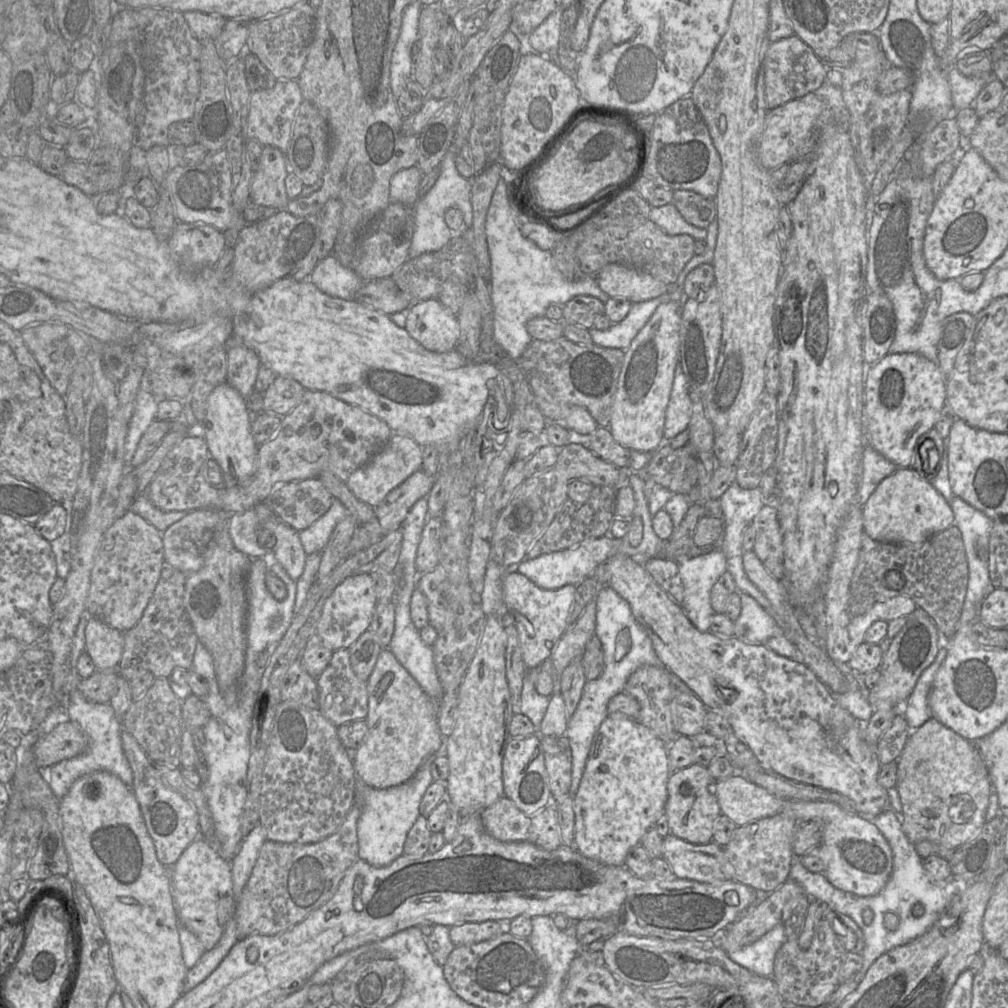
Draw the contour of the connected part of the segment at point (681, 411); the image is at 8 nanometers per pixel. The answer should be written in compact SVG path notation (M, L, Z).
M679 346L679 363L677 364L675 369L672 391L666 409L666 417L665 417L664 432L663 432L664 440L669 440L674 438L676 437L676 435L678 435L679 433L681 433L682 431L688 428L688 424L691 418L691 409L692 409L692 401L690 398L689 386L685 374L680 365L680 346Z

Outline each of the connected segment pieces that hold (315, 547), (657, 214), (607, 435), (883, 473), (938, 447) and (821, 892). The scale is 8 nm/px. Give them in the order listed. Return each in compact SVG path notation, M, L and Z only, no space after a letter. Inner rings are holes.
M334 498L329 510L309 528L299 533L306 555L322 552L328 544L337 523L345 518L347 514L348 512L344 505Z
M672 203L652 207L649 220L654 222L668 235L687 234L693 239L700 241L705 241L707 237L707 229L698 228L686 222Z
M597 427L591 434L590 450L603 461L612 463L620 470L628 469L630 449L615 441L609 428Z
M872 446L864 448L861 463L861 481L857 493L857 504L863 506L886 477L898 467L877 452Z
M932 428L916 441L910 468L924 480L932 481L941 468L943 449L942 437Z
M886 809L876 816L859 814L872 822L887 840L893 854L893 867L889 880L884 888L873 896L857 896L835 888L823 873L813 873L807 870L799 858L794 856L789 879L797 882L805 894L824 903L830 909L849 916L862 930L865 940L861 952L863 964L858 974L853 978L861 982L871 964L882 954L925 934L939 919L941 914L952 902L954 897L961 894L970 884L961 877L951 876L945 883L934 883L923 867L923 859L918 855L913 843L909 841L902 830L901 818L891 809ZM916 903L924 907L924 913L915 917L912 908ZM886 912L895 913L899 917L899 925L895 930L888 930L884 926Z

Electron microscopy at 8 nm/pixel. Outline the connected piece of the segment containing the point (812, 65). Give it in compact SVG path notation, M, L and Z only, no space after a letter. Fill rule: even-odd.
M793 34L770 43L764 58L765 101L768 111L818 89L826 80L827 68L814 51Z

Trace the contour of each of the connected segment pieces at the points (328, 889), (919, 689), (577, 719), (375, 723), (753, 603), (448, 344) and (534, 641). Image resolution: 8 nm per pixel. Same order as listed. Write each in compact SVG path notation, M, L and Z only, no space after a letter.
M354 796L354 803L341 826L325 839L311 844L283 843L268 839L264 842L236 909L238 940L252 934L275 935L286 931L333 897L346 871L359 858L357 823L360 814L361 807L355 802Z
M940 648L932 662L918 678L912 693L901 707L901 712L911 731L918 729L927 720L933 717L928 704L929 694L932 689L935 675L944 662L947 655L947 649Z
M602 586L596 596L595 635L600 639L604 650L604 671L592 681L586 681L580 702L568 721L566 736L572 751L572 777L569 794L574 797L584 773L586 761L594 736L608 714L608 703L617 694L624 692L629 677L642 666L664 667L658 658L652 641L635 619L631 607L615 590Z
M387 648L380 652L367 680L367 735L357 749L353 766L357 778L384 789L410 780L431 755L445 755L446 741L439 726L439 702L431 699Z
M740 593L741 612L734 622L734 637L750 645L761 645L776 635L781 628L763 607L750 595Z
M437 298L413 302L408 308L405 329L425 349L436 353L455 349L460 335L457 316L447 311Z
M509 569L502 581L503 602L513 616L526 668L538 668L550 659L568 628L568 618L575 600L576 586L566 585L557 590L544 590L519 573Z

